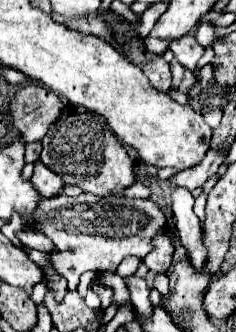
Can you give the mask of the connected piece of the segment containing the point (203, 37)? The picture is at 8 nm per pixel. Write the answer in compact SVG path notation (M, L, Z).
M204 20L200 24L200 28L194 32L194 38L202 48L212 48L220 40L220 36L214 32L214 26L210 20Z

